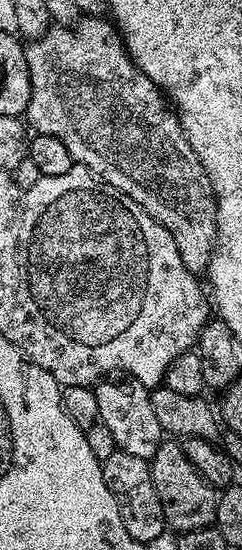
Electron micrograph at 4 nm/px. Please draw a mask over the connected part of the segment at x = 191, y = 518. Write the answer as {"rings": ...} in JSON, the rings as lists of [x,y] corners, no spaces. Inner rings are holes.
{"rings":[[[165,440],[149,460],[153,488],[157,488],[157,500],[161,500],[163,521],[172,531],[200,530],[215,525],[216,487],[210,486],[193,468],[193,464],[183,451],[182,445],[175,440]]]}

